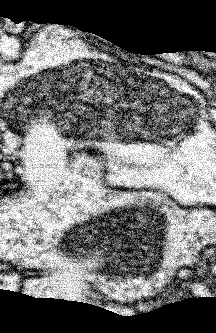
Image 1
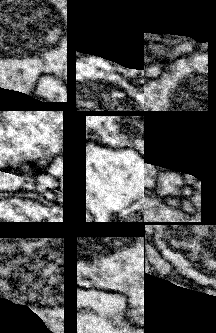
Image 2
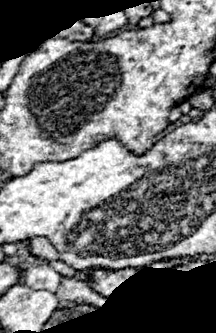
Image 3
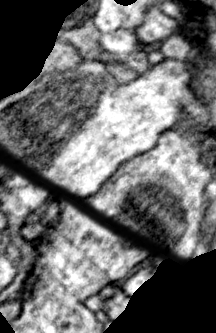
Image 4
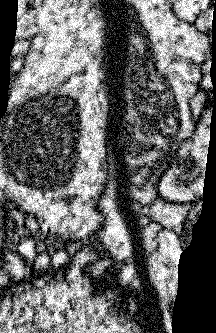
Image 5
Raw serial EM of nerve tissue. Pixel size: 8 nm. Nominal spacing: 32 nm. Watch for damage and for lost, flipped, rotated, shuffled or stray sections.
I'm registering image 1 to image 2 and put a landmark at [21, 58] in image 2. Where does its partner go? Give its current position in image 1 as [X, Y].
[41, 71]

